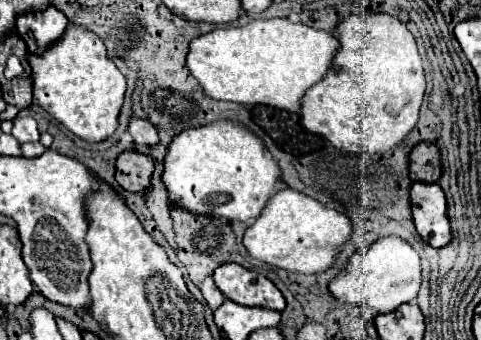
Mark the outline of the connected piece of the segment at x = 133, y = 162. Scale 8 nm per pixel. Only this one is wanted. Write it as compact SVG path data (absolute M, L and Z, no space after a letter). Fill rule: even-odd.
M123 151L117 159L117 183L131 193L145 193L151 187L155 165L139 151Z

